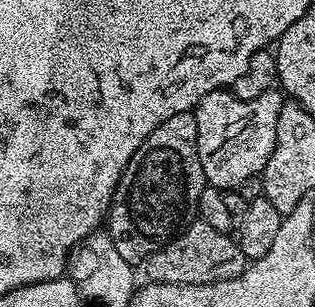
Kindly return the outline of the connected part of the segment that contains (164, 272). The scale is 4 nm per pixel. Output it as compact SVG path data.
M191 221L158 251L153 251L145 260L144 268L149 278L156 283L172 285L200 285L234 279L246 272L248 261L233 234L212 229L212 225Z

